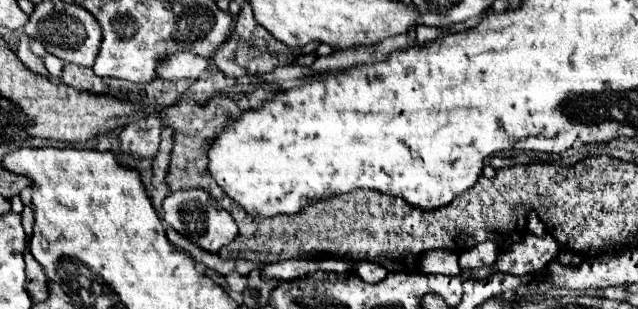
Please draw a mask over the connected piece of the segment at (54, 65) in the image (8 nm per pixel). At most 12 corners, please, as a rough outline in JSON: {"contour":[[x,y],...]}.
{"contour":[[48,54],[42,58],[50,76],[58,78],[64,66],[60,58]]}

